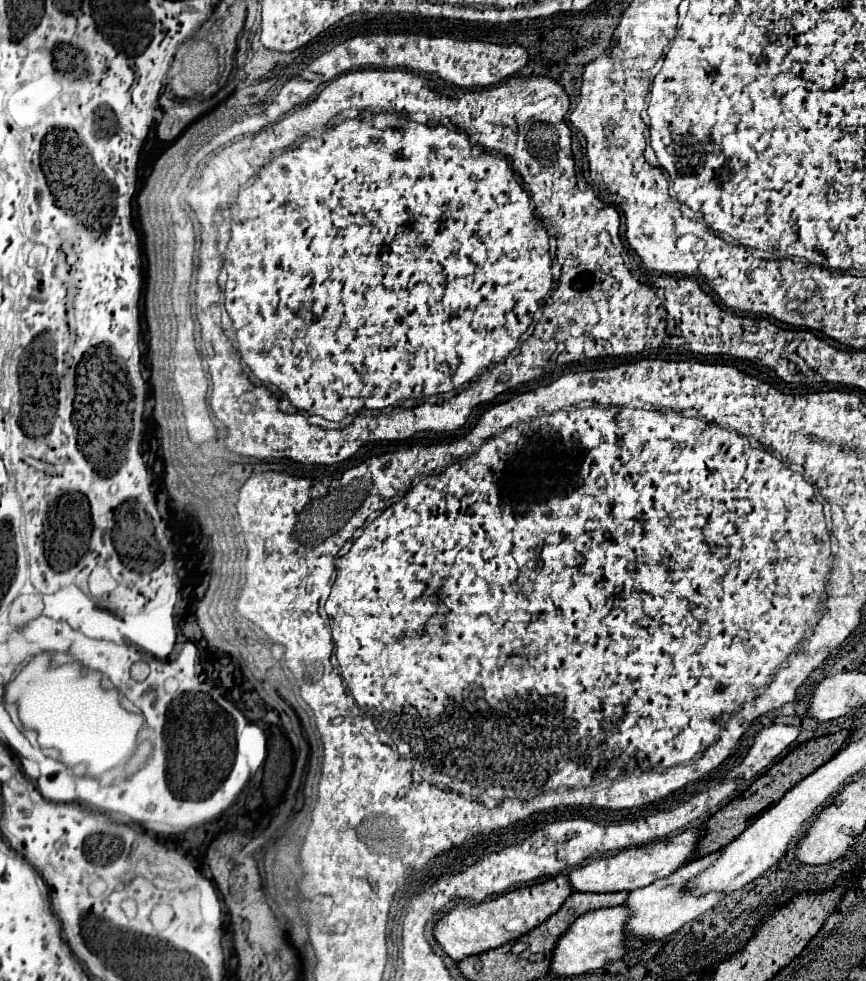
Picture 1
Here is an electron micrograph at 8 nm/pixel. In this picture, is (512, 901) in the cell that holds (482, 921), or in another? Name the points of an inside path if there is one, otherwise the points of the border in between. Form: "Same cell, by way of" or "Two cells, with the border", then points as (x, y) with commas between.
Same cell, by way of (503, 916)

